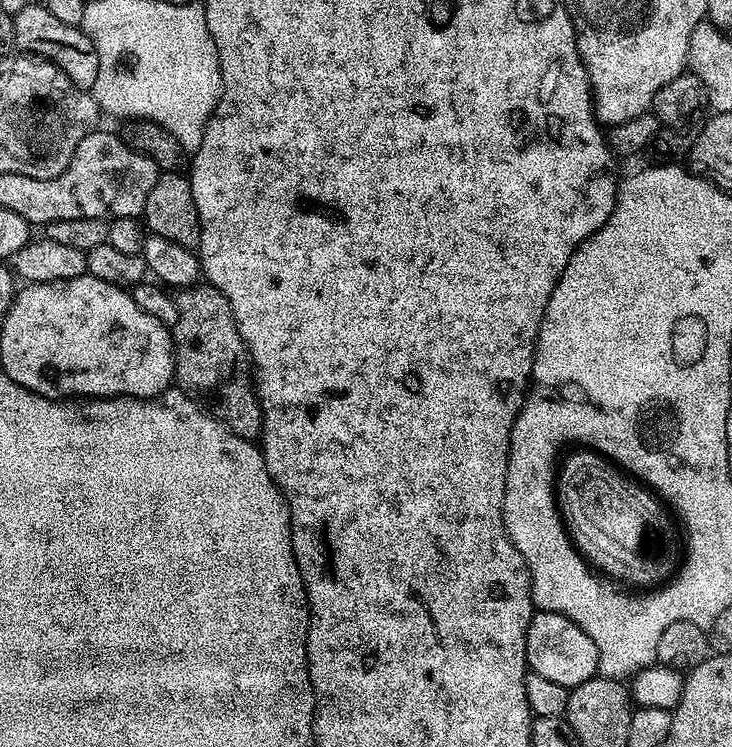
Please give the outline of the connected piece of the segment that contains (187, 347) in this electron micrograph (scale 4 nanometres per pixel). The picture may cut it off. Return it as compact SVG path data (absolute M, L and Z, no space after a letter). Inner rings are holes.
M193 286L175 293L178 306L178 322L170 331L172 333L172 352L176 356L175 383L179 391L184 392L197 404L201 405L208 415L225 424L238 438L255 441L262 430L262 410L260 399L256 396L254 369L248 354L248 346L240 336L230 302L217 288L211 286Z

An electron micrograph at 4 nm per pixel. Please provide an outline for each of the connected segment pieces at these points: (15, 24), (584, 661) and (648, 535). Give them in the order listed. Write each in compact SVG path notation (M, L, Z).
M30 2L26 10L12 17L12 39L21 53L57 64L74 86L85 90L94 86L94 78L98 78L98 50L94 50L94 42L90 42L83 27L64 25L43 3Z
M554 611L533 613L526 632L526 656L529 671L569 690L599 673L600 659L594 640L565 615Z
M588 452L586 456L552 456L550 474L556 474L553 505L558 509L562 534L574 538L570 548L578 550L578 558L588 568L606 578L614 588L628 590L630 598L666 590L676 582L678 574L686 568L682 546L684 521L678 518L670 502L660 498L658 490L646 482L641 472L618 467L615 462L608 462L608 458L598 458Z

